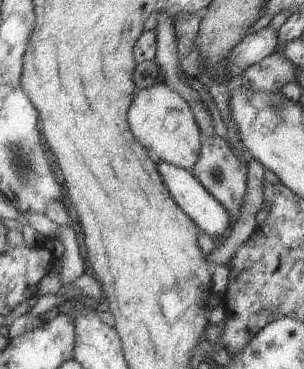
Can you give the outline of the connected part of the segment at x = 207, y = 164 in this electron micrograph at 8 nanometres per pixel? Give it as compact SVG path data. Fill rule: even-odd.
M217 135L202 138L200 153L195 162L192 175L201 183L201 186L223 206L229 214L231 228L238 219L241 205L246 193L246 175L248 170L245 163L240 162L231 152L227 143Z

